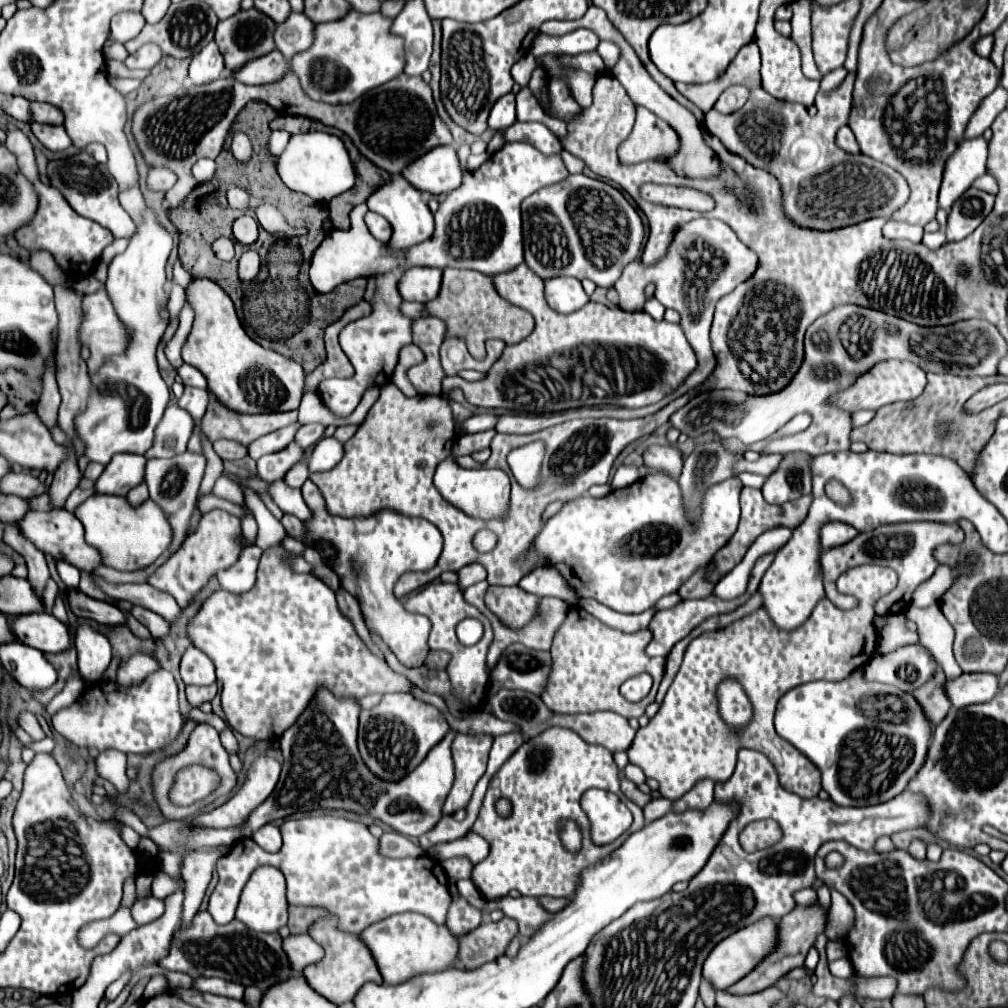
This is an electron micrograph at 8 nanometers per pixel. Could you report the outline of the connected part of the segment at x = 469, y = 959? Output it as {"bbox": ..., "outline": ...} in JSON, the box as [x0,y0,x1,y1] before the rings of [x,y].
{"bbox":[452,917,518,969],"outline":[[[504,917],[498,923],[482,923],[480,927],[464,933],[458,939],[458,955],[452,967],[458,969],[478,969],[480,965],[494,961],[506,951],[510,939],[518,933],[514,919]]]}

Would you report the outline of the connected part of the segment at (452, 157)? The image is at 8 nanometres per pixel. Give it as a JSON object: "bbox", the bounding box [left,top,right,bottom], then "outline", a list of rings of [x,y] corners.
{"bbox":[402,147,464,195],"outline":[[[436,147],[422,155],[402,171],[406,181],[410,181],[416,189],[428,191],[432,195],[450,193],[460,187],[464,171],[458,161],[458,155],[452,147]]]}

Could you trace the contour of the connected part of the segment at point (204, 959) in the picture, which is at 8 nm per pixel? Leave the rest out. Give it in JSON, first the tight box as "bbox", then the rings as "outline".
{"bbox":[158,911,296,991],"outline":[[[208,911],[196,913],[192,925],[186,931],[176,931],[170,953],[158,961],[158,965],[170,971],[182,971],[190,977],[220,977],[244,987],[256,985],[260,991],[270,989],[282,981],[288,981],[296,973],[288,963],[288,955],[282,949],[282,937],[278,933],[248,931],[236,919],[228,925],[216,925]]]}

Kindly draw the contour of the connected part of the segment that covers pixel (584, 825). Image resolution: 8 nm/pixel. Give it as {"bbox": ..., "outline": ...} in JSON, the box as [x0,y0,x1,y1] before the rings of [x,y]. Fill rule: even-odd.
{"bbox":[472,727,642,901],"outline":[[[548,727],[514,751],[490,781],[490,789],[486,791],[478,819],[472,827],[472,831],[486,837],[490,843],[490,855],[474,865],[472,883],[488,901],[506,897],[512,889],[518,889],[528,897],[570,897],[582,869],[620,847],[628,835],[642,827],[642,809],[620,791],[620,769],[614,763],[614,755],[601,745],[586,743],[570,729]],[[594,787],[616,793],[634,815],[632,827],[604,847],[596,847],[584,833],[590,831],[590,823],[580,807],[580,797]],[[498,799],[508,799],[512,803],[512,813],[508,817],[498,815],[494,807]],[[566,819],[574,821],[582,831],[582,847],[576,853],[568,851],[560,839],[560,823]]]}

